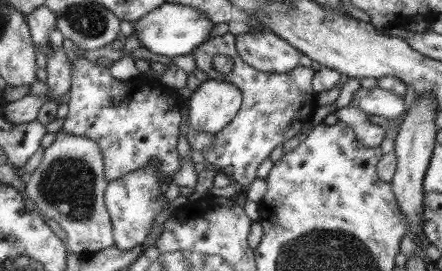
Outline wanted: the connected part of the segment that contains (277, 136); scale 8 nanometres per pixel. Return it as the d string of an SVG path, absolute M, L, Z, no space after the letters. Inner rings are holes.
M229 32L223 36L207 38L207 42L203 42L197 50L193 50L191 56L193 56L195 68L201 70L209 80L229 82L229 84L237 86L241 92L241 106L239 106L237 116L221 132L215 134L211 148L203 150L203 160L209 166L215 166L217 170L225 170L227 166L231 166L231 170L233 170L231 182L239 190L245 190L257 178L255 176L257 168L261 166L263 160L269 158L273 148L277 148L279 144L285 144L289 138L295 138L297 134L307 132L311 128L311 118L317 110L315 94L313 94L313 86L311 86L315 72L311 68L303 68L303 66L297 66L287 74L259 72L237 56L235 38L237 36L233 36ZM215 54L233 58L233 70L229 74L217 74L211 70L209 62L211 62L211 56L215 56Z

